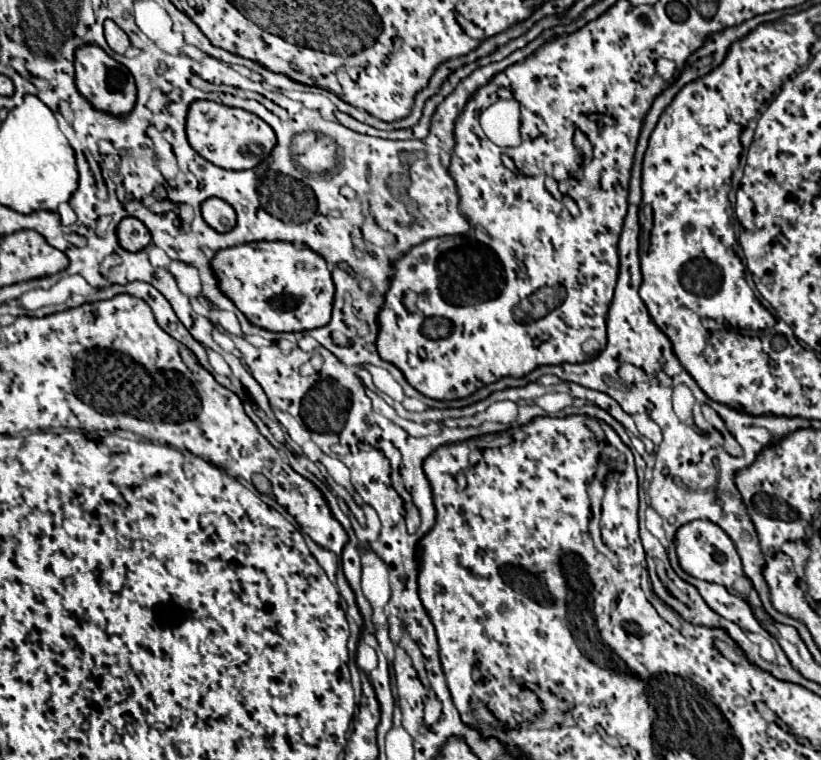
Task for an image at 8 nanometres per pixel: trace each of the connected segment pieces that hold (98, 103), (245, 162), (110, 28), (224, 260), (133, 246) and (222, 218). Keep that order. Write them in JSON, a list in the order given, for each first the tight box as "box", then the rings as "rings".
[{"box":[76,45,136,117],"rings":[[[84,45],[76,51],[76,89],[82,93],[82,97],[86,97],[86,101],[90,101],[90,105],[94,105],[94,109],[114,117],[128,115],[136,103],[136,85],[132,73],[96,45]]]},{"box":[186,99,276,169],"rings":[[[198,99],[190,103],[188,115],[186,115],[186,137],[190,147],[200,153],[210,163],[222,167],[222,169],[252,169],[256,167],[276,145],[276,135],[260,117],[238,109],[238,107],[226,107],[216,101]]]},{"box":[104,19,130,55],"rings":[[[110,19],[104,21],[104,37],[106,37],[106,43],[110,45],[110,49],[118,55],[124,55],[124,51],[130,47],[128,35]]]},{"box":[210,241,334,331],"rings":[[[256,241],[220,249],[210,259],[218,287],[244,317],[268,331],[310,331],[330,321],[334,283],[320,255],[308,247],[294,247],[284,241]]]},{"box":[116,217,150,251],"rings":[[[124,217],[116,227],[116,237],[122,249],[126,251],[142,251],[150,243],[150,231],[136,217]]]},{"box":[202,197,236,233],"rings":[[[210,197],[202,203],[202,217],[210,227],[214,227],[220,233],[234,229],[236,225],[236,211],[218,197]]]}]

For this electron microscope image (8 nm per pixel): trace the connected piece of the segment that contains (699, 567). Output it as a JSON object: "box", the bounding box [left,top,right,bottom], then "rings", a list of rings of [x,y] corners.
{"box":[674,519,744,589],"rings":[[[698,519],[698,521],[690,521],[682,527],[678,527],[678,531],[674,535],[674,545],[676,545],[676,555],[678,555],[680,567],[696,579],[710,581],[710,583],[720,583],[726,589],[730,589],[734,585],[734,581],[744,575],[740,555],[738,555],[734,543],[712,521],[700,521]]]}

